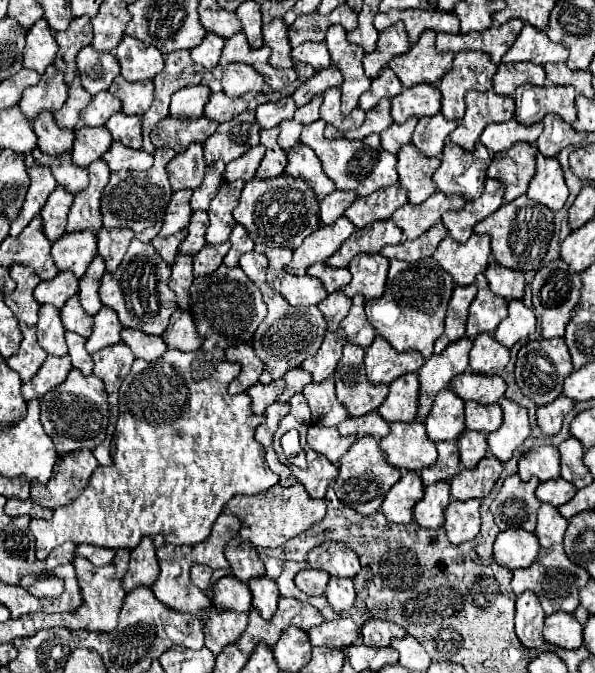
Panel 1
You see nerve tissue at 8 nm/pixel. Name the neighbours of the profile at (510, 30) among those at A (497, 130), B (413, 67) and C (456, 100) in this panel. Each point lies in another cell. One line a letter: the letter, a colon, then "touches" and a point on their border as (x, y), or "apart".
A: apart
B: touches (441, 51)
C: touches (481, 52)

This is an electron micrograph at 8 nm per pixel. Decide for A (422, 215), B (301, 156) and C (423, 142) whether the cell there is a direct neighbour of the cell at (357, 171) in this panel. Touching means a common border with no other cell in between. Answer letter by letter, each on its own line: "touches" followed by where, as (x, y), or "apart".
A: apart
B: touches (320, 161)
C: apart

